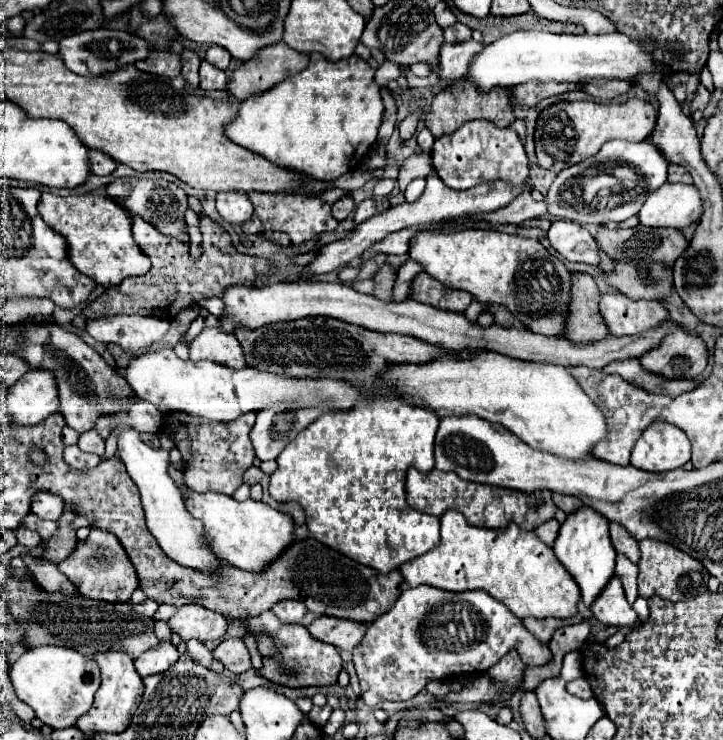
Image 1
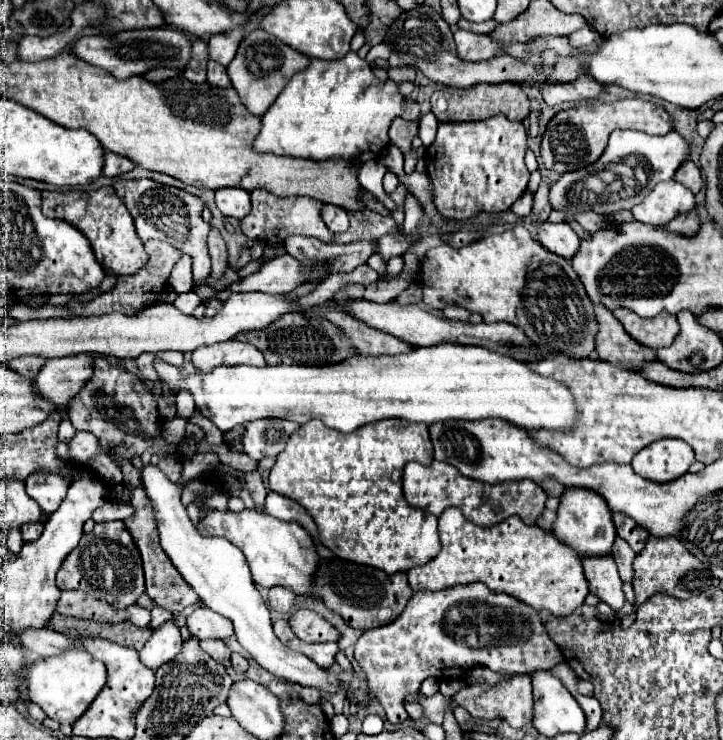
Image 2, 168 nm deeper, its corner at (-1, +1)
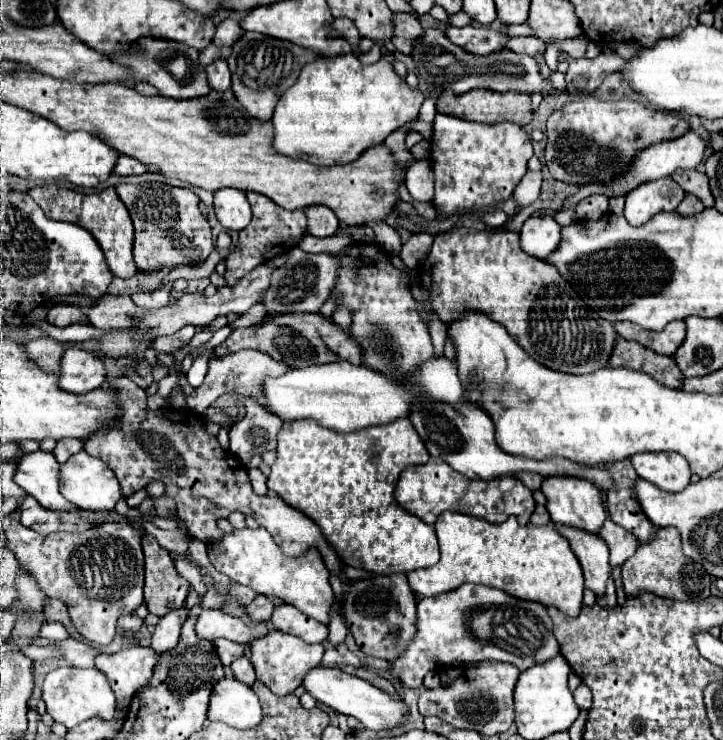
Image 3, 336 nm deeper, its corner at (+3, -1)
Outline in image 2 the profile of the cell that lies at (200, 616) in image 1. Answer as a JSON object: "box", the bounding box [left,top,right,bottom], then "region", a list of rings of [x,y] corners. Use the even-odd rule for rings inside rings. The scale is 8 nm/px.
{"box":[188,606,234,640],"region":[[[208,606],[196,608],[190,616],[188,616],[188,628],[190,634],[204,640],[204,638],[220,638],[226,640],[234,634],[232,622],[216,612],[212,612]]]}

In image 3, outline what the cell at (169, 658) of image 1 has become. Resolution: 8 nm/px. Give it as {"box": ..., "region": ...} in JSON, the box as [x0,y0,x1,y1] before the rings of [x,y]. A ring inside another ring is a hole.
{"box":[150,608,188,654],"region":[[[180,608],[176,612],[160,618],[160,622],[156,624],[156,630],[152,634],[152,642],[150,642],[150,648],[156,654],[164,654],[164,652],[170,652],[176,648],[178,638],[180,638],[180,628],[182,628],[186,616],[188,616],[188,610]]]}

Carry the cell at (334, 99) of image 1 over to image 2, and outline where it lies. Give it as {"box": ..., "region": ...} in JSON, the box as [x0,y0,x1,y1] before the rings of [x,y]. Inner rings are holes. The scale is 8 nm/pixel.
{"box":[254,52,420,162],"region":[[[348,52],[344,58],[338,58],[338,60],[318,60],[314,58],[310,62],[310,66],[302,72],[298,72],[296,76],[292,76],[292,80],[286,84],[286,88],[282,90],[282,94],[276,98],[276,102],[268,108],[268,112],[262,116],[262,130],[260,134],[256,136],[254,140],[254,150],[256,152],[272,152],[272,154],[278,154],[278,156],[296,156],[296,158],[310,158],[310,160],[328,160],[328,158],[344,158],[344,160],[352,160],[352,156],[356,156],[356,160],[360,162],[368,162],[368,160],[374,160],[382,154],[382,150],[390,144],[390,138],[388,138],[388,128],[392,124],[394,118],[403,117],[405,120],[414,121],[420,116],[420,107],[417,102],[413,104],[406,104],[408,98],[400,94],[398,90],[398,84],[392,82],[392,80],[386,80],[386,82],[380,82],[372,68],[368,66],[366,60],[362,60],[356,52]]]}

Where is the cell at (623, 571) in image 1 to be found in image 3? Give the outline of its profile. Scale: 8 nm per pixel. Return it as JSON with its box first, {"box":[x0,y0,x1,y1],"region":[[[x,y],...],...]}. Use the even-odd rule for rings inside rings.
{"box":[600,520,638,566],"region":[[[606,520],[602,530],[600,530],[600,538],[608,544],[610,548],[610,566],[622,566],[638,548],[636,538],[632,538],[632,534],[628,534],[622,526],[616,526],[612,520]]]}

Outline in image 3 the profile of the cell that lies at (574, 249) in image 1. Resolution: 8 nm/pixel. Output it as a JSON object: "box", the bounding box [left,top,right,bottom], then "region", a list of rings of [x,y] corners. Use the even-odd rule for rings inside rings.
{"box":[520,216,560,258],"region":[[[530,216],[520,232],[520,246],[536,258],[548,258],[560,244],[560,224],[552,216]]]}

